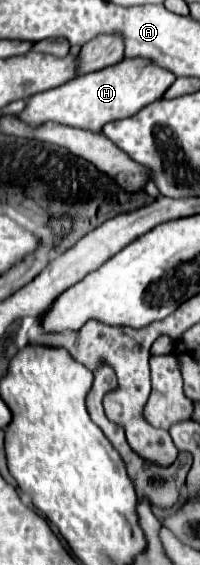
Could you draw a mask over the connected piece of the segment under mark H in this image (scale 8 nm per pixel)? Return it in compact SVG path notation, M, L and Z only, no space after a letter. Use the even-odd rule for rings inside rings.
M123 58L115 66L107 66L107 70L83 74L83 78L77 76L59 88L31 96L27 108L19 114L19 118L31 126L53 120L59 124L69 124L73 128L99 132L107 122L137 114L143 106L163 98L173 82L175 74L171 74L169 70L159 70L155 62L147 62L145 58Z

